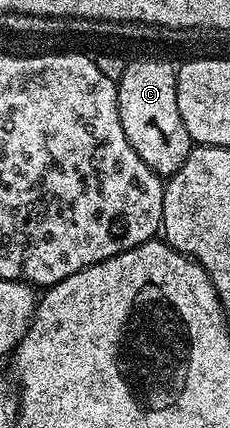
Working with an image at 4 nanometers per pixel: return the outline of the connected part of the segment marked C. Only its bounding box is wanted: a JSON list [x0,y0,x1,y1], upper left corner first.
[118,57,192,179]

